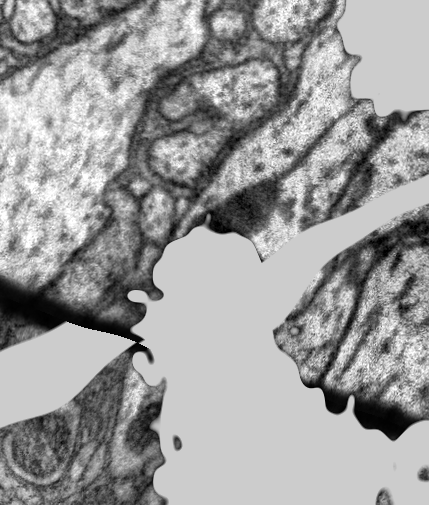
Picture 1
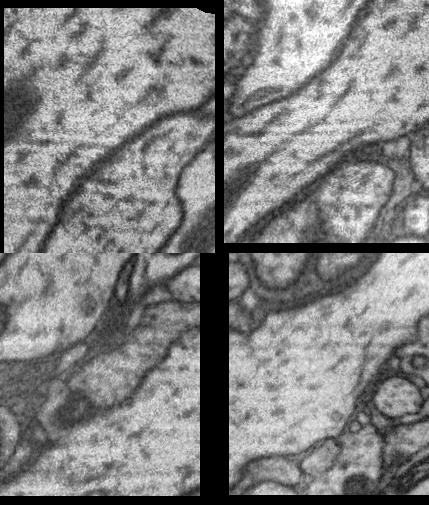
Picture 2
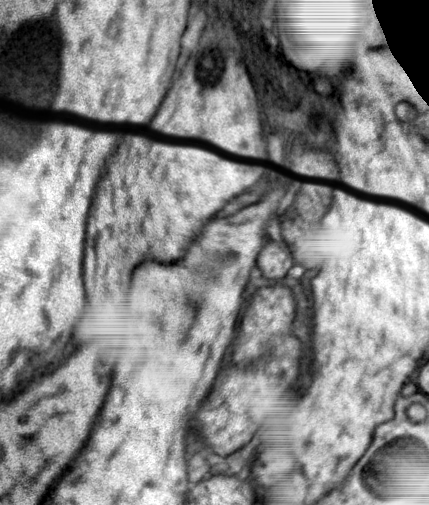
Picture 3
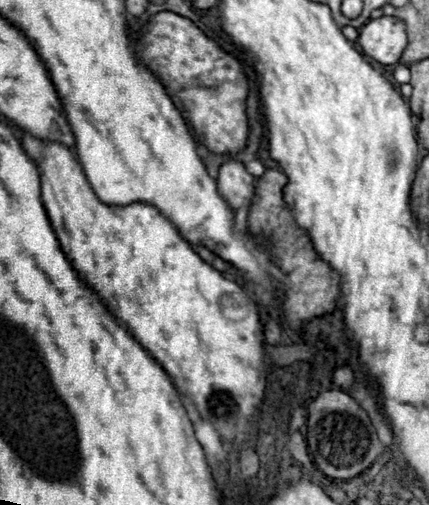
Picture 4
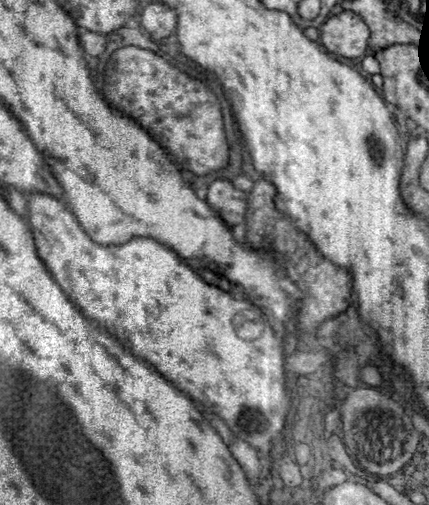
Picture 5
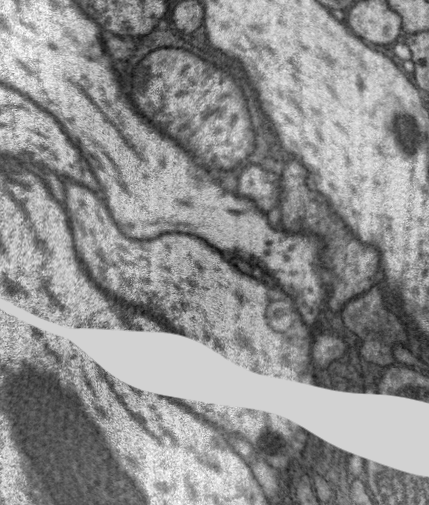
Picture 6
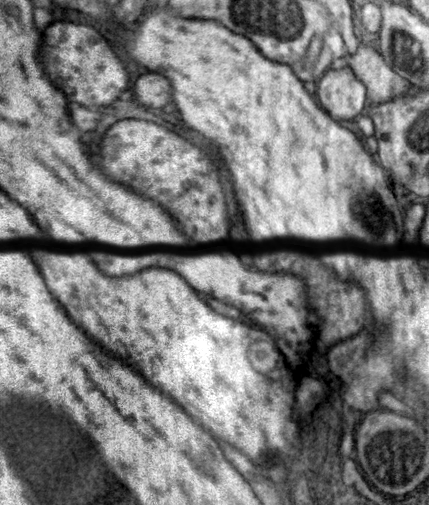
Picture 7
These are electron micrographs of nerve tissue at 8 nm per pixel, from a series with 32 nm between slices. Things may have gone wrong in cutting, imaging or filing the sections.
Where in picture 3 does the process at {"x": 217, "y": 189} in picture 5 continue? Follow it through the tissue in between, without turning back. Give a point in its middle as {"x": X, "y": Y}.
{"x": 274, "y": 260}

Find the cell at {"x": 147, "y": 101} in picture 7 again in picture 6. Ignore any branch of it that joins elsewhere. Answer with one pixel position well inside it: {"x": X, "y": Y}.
{"x": 186, "y": 15}

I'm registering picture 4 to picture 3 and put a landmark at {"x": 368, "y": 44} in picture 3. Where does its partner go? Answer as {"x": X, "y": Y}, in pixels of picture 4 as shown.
{"x": 400, "y": 408}

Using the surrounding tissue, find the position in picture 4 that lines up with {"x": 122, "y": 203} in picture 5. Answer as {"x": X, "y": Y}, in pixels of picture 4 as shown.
{"x": 132, "y": 164}

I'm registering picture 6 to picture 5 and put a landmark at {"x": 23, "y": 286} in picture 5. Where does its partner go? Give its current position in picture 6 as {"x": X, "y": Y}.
{"x": 60, "y": 294}

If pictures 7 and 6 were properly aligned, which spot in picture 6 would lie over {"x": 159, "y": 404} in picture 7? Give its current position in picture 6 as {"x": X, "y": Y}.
{"x": 166, "y": 406}

